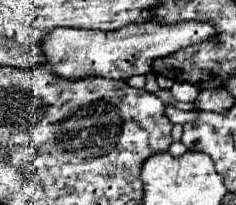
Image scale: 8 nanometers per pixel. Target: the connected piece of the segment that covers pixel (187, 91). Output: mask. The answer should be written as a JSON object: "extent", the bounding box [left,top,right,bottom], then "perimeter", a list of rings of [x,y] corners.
{"extent":[171,82,199,102],"perimeter":[[[175,82],[171,86],[171,94],[175,96],[175,100],[181,100],[181,102],[195,102],[197,94],[199,94],[199,88],[193,86],[193,84],[185,84],[185,82]]]}

